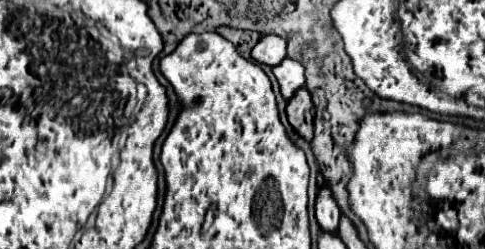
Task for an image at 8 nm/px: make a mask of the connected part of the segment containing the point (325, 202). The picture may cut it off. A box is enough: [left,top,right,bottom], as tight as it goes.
[315,187,339,233]

